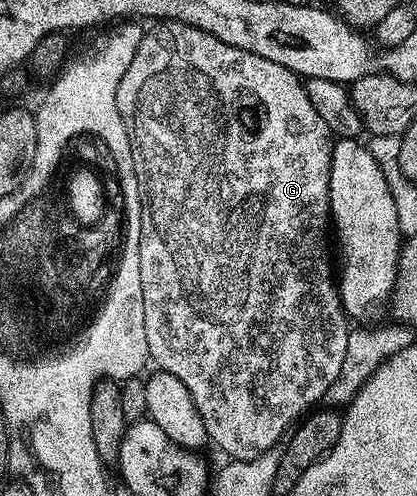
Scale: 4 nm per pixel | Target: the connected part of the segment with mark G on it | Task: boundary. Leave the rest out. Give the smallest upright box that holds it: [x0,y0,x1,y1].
[116,21,352,459]

